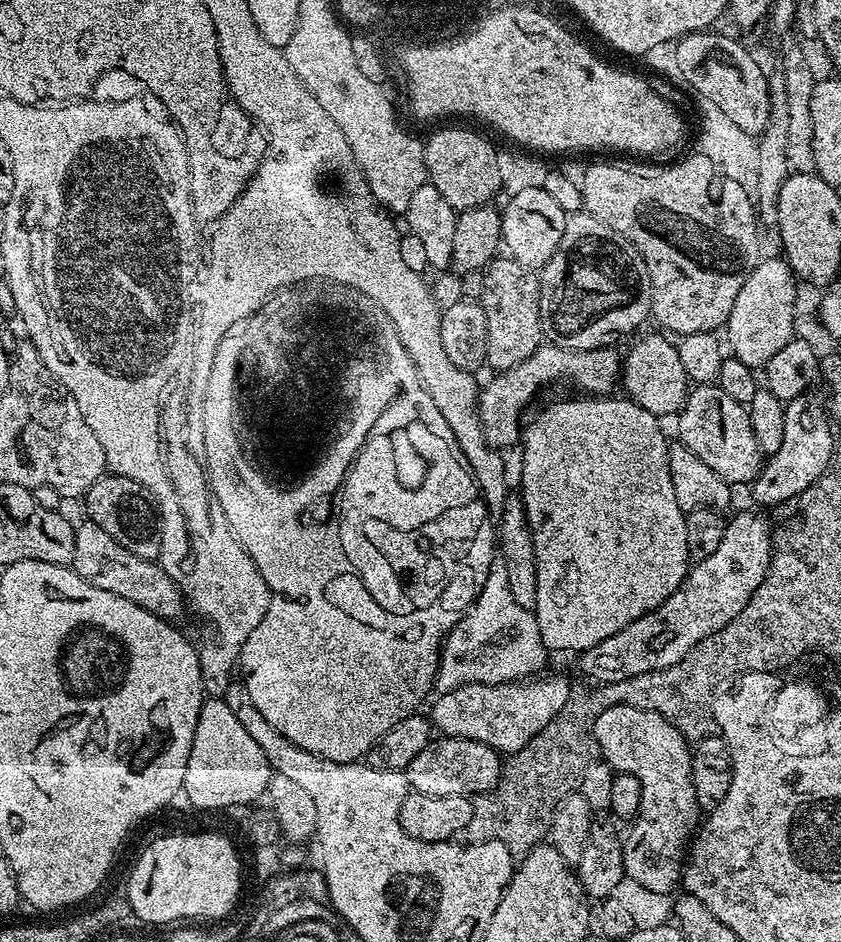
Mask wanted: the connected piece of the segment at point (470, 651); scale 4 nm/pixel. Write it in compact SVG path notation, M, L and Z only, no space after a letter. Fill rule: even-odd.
M493 563L479 596L450 631L445 624L436 624L436 632L420 632L420 640L443 641L442 648L434 648L434 654L428 654L428 680L436 676L437 693L458 690L458 686L467 684L519 682L535 677L543 669L540 667L550 652L540 633L536 613L512 593L511 582L507 564ZM434 662L440 662L439 667L434 667Z

